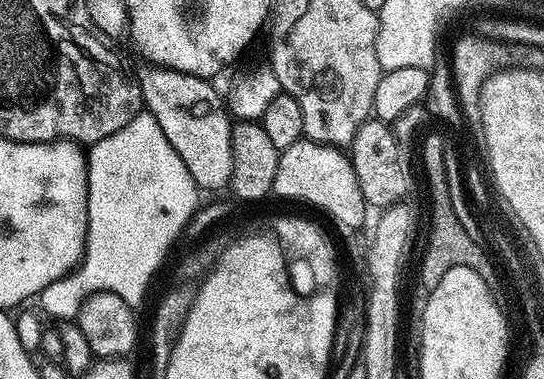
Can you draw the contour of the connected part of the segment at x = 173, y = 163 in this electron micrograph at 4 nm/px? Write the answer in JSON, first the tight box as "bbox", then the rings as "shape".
{"bbox":[37,110,185,322],"shape":[[[140,110],[136,116],[131,119],[125,126],[121,126],[121,130],[117,130],[117,134],[109,134],[105,139],[98,140],[96,144],[90,145],[89,151],[86,153],[87,158],[87,242],[83,246],[81,263],[74,270],[62,276],[57,282],[49,282],[49,286],[45,286],[45,290],[39,293],[37,303],[52,316],[53,319],[59,320],[55,322],[71,322],[78,317],[81,306],[89,299],[90,296],[98,292],[112,292],[117,294],[117,298],[129,298],[131,294],[131,248],[135,248],[135,244],[143,244],[143,228],[145,224],[151,224],[147,220],[147,202],[151,200],[151,196],[155,194],[155,182],[153,176],[165,176],[165,180],[177,180],[179,176],[185,178],[185,162],[181,162],[181,158],[177,154],[177,150],[173,150],[173,146],[169,146],[169,138],[165,138],[165,130],[161,130],[161,126],[157,126],[157,118],[153,118],[153,114],[146,110]]]}

